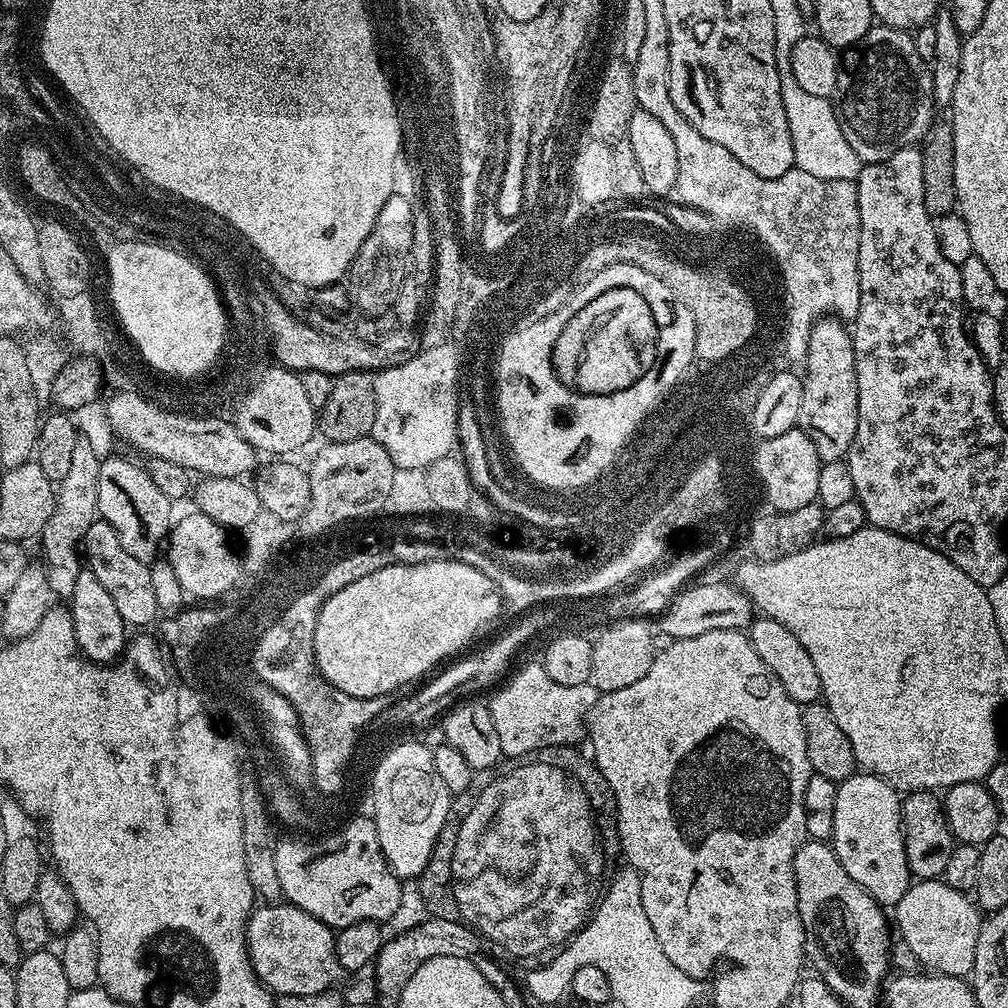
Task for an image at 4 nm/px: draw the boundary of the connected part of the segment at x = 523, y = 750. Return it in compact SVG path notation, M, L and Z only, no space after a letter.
M540 662L528 664L521 672L512 674L507 677L508 685L497 687L497 692L486 700L490 718L498 730L498 746L505 757L525 756L546 747L576 746L580 739L585 739L588 716L602 695L594 685L589 682L562 686L562 682L554 682L546 674Z

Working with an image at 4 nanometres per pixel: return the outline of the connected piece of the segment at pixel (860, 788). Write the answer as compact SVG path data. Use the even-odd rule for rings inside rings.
M857 774L836 786L834 834L831 845L846 874L882 906L894 906L914 883L906 866L906 846L900 821L902 796L880 776Z

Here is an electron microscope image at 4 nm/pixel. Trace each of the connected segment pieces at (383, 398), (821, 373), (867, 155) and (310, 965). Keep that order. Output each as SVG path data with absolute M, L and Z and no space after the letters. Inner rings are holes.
M406 360L401 364L394 365L388 368L380 368L379 371L371 377L374 392L374 422L373 428L370 433L372 439L378 441L385 450L390 454L390 458L396 463L397 468L410 468L410 467L422 467L424 469L430 467L432 462L437 462L438 458L446 458L447 447L450 446L450 442L457 440L458 434L458 420L454 420L454 414L452 414L452 368L450 368L452 362L442 362L442 360L434 360L434 362L416 362L411 364Z
M821 317L809 333L808 376L803 377L806 399L799 427L814 442L821 461L844 460L858 430L858 392L852 335L837 317Z
M873 26L871 30L869 30L869 32L867 32L861 40L859 40L859 42L853 44L851 48L843 49L842 55L840 56L840 87L838 89L836 117L842 126L842 134L846 134L846 142L850 142L850 146L854 150L854 154L858 154L858 158L864 164L882 162L886 158L890 158L890 154L898 154L898 150L919 145L934 127L934 121L937 119L935 116L936 111L938 111L938 105L936 103L936 99L934 98L932 70L925 60L918 58L918 50L914 50L914 42L912 41L912 37L913 33L903 28Z
M268 902L262 907L253 907L244 931L248 957L260 983L276 996L311 998L335 989L342 969L336 957L333 929L314 914L306 914L306 910L287 902Z

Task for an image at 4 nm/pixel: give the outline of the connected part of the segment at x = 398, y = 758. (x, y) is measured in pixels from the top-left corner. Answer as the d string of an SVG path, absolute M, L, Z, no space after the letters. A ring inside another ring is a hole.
M429 746L402 747L384 760L376 776L376 829L378 842L388 867L400 878L419 878L424 868L426 851L435 848L440 832L448 823L448 812L452 807L453 793L449 792L446 782L435 768L432 748Z

